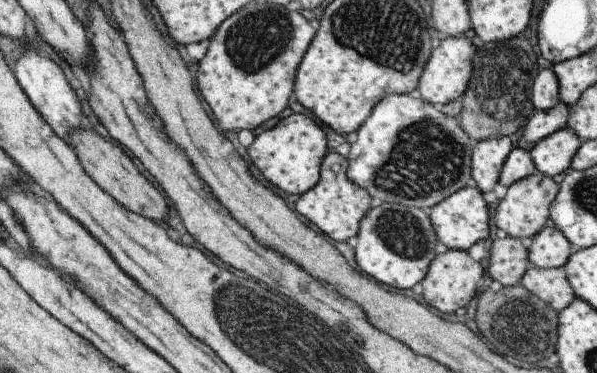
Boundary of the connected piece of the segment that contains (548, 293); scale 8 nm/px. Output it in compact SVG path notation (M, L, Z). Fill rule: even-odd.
M531 266L523 275L520 284L533 295L537 295L541 301L545 301L556 312L569 307L576 298L564 266L543 270Z

